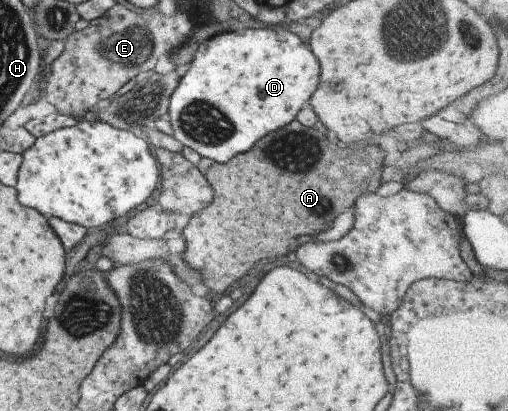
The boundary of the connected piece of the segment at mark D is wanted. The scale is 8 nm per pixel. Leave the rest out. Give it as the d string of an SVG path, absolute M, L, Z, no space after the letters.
M245 28L221 33L200 44L190 64L171 95L167 117L174 137L183 146L221 164L251 150L259 138L296 120L297 113L307 105L319 84L317 58L305 48L299 36L286 29Z

